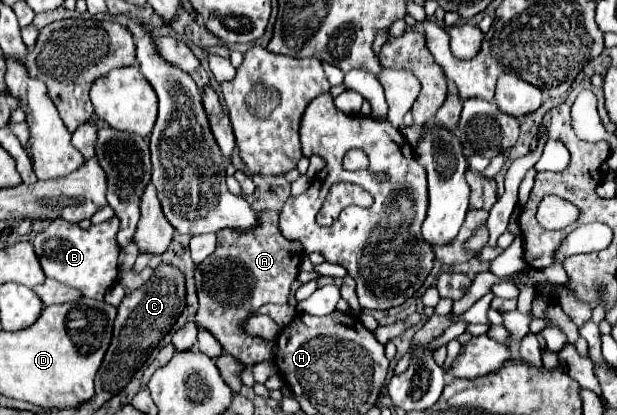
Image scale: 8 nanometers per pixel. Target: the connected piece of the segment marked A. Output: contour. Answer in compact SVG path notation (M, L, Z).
M260 211L260 225L256 225L256 229L252 229L252 233L236 233L236 229L222 229L218 233L218 243L216 243L216 251L206 257L202 263L196 265L194 271L194 281L196 281L196 289L198 289L198 311L196 311L196 323L198 327L204 327L206 331L210 331L216 341L224 347L226 353L230 353L232 357L236 357L238 361L246 363L246 365L256 365L262 361L272 361L274 359L274 349L276 343L274 341L266 341L262 337L250 337L248 333L244 333L242 323L246 323L246 319L256 313L262 305L266 303L286 303L288 293L292 283L296 281L298 275L298 267L302 263L302 245L288 241L280 227L278 227L278 219L280 219L280 211Z

